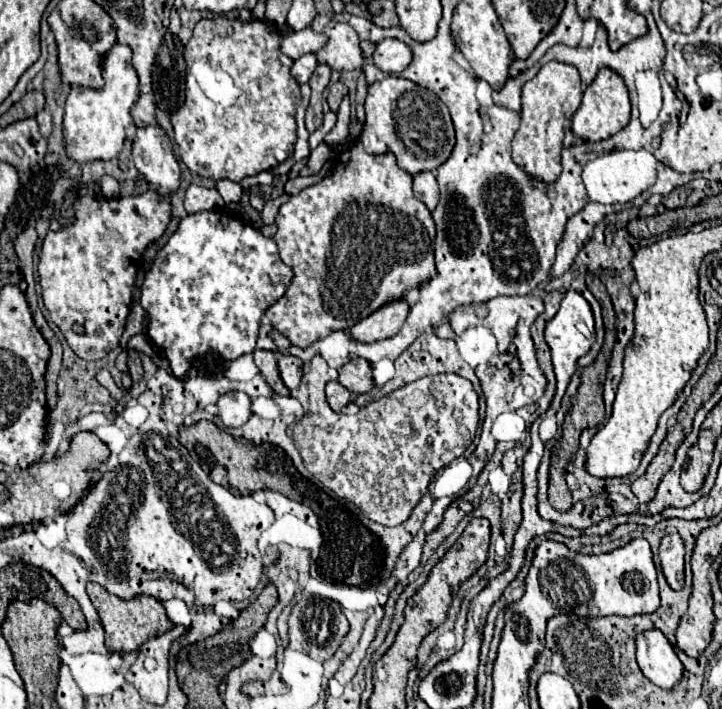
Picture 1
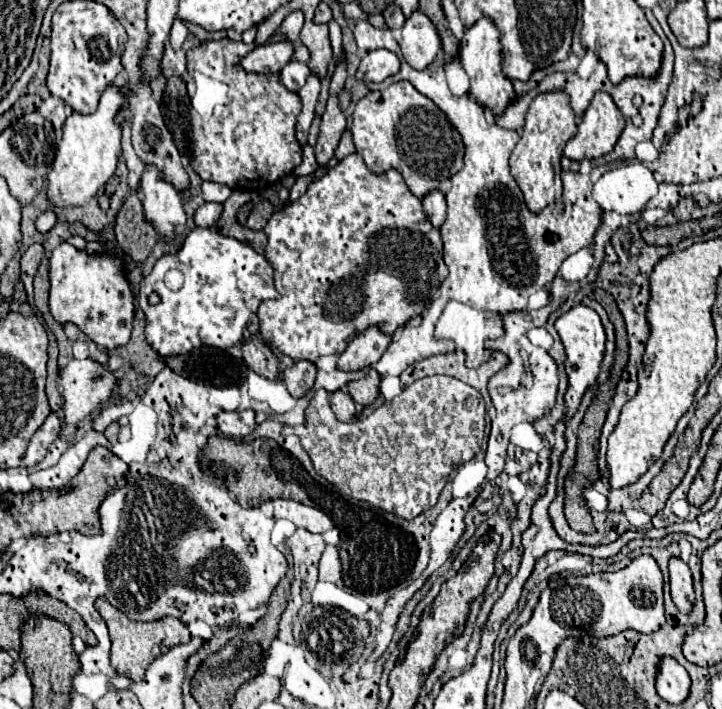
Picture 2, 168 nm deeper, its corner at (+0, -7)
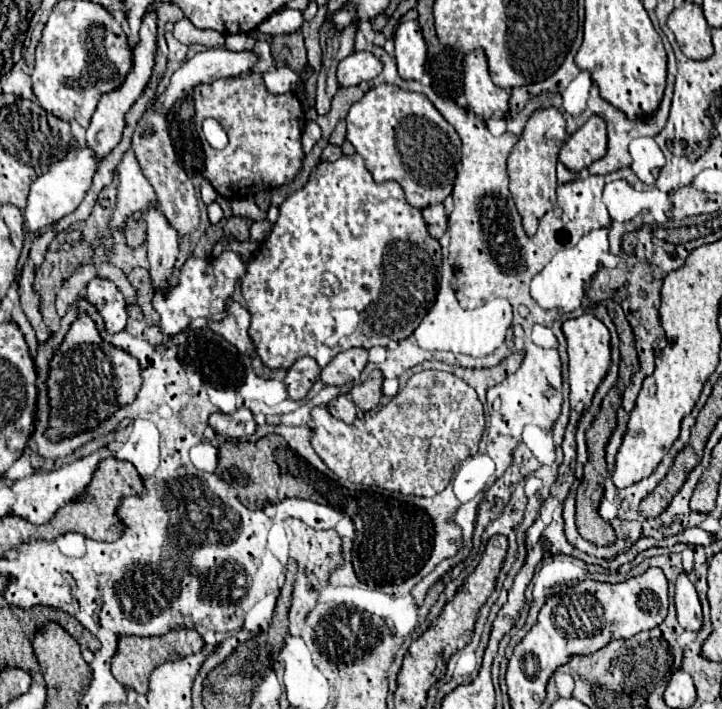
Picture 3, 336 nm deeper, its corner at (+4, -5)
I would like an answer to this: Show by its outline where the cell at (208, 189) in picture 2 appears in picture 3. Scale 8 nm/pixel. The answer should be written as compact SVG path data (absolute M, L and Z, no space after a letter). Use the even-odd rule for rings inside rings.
M202 181L202 185L200 185L200 197L202 197L202 201L206 203L206 205L210 205L210 203L214 203L216 201L216 197L218 197L218 193L216 193L216 189L210 185L210 181Z

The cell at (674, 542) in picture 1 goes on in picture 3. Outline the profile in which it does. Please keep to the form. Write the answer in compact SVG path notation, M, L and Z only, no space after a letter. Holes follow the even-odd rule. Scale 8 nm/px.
M680 573L676 579L674 603L676 603L676 613L678 613L680 625L688 631L698 631L702 625L702 609L700 609L696 589L686 573Z

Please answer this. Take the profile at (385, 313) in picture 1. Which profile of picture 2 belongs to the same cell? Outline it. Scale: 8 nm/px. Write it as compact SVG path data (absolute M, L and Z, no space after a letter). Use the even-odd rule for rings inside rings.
M370 327L348 343L346 351L338 357L336 367L340 367L342 371L358 371L370 367L382 357L388 343L390 335L384 335L378 327Z

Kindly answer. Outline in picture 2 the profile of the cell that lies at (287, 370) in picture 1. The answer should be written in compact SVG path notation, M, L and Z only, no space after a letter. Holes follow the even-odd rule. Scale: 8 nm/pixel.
M296 361L282 373L282 379L294 399L304 397L316 381L316 365L312 361Z

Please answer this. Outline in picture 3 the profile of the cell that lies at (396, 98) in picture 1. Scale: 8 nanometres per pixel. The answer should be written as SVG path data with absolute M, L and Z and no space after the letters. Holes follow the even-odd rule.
M382 83L366 91L364 97L350 107L346 123L346 139L354 145L356 153L362 155L376 183L388 179L398 181L408 203L418 209L442 203L452 193L456 165L462 157L462 141L426 95Z

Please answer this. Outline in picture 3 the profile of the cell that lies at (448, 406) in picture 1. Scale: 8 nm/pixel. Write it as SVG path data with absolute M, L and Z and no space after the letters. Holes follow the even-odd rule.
M420 371L420 373L414 373L414 375L408 379L406 387L400 389L398 395L396 395L388 405L384 405L380 411L375 412L367 419L357 418L355 424L352 425L346 425L344 421L334 419L334 417L330 415L330 411L328 411L324 405L314 407L310 415L312 415L312 441L310 441L310 443L312 443L314 451L316 451L316 455L318 455L318 457L326 463L326 467L328 467L330 471L334 471L340 479L350 481L350 483L361 487L373 488L378 486L379 489L389 491L390 493L414 495L414 497L434 497L436 493L444 491L446 485L448 485L448 481L452 479L456 467L458 467L466 457L470 457L470 455L474 455L474 453L478 451L478 443L480 443L480 437L482 437L482 431L484 431L484 409L482 409L482 403L480 403L480 399L478 399L476 391L474 391L470 385L466 385L462 379L458 379L456 375L446 373L446 371Z

